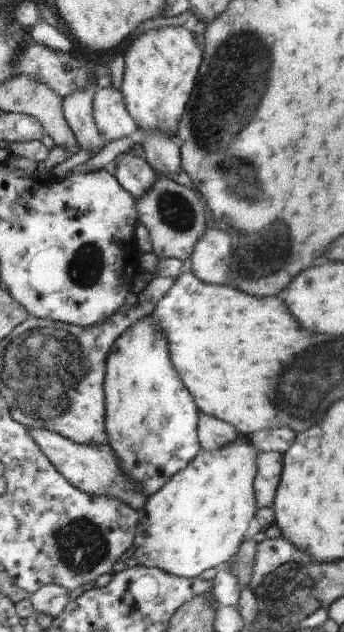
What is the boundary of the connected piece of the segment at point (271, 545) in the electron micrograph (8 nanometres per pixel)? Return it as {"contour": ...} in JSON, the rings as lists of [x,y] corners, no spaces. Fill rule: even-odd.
{"contour":[[[277,537],[276,539],[265,539],[257,543],[256,554],[253,562],[252,577],[249,588],[255,592],[266,574],[279,569],[285,563],[297,563],[306,567],[312,561],[310,554],[298,549],[287,539]]]}

